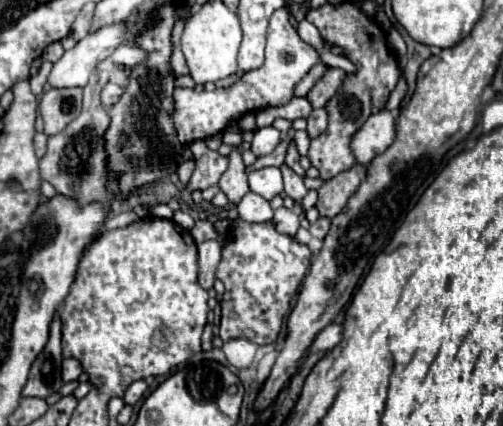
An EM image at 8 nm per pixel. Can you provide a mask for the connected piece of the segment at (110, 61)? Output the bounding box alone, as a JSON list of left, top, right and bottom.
[40,48,144,202]

